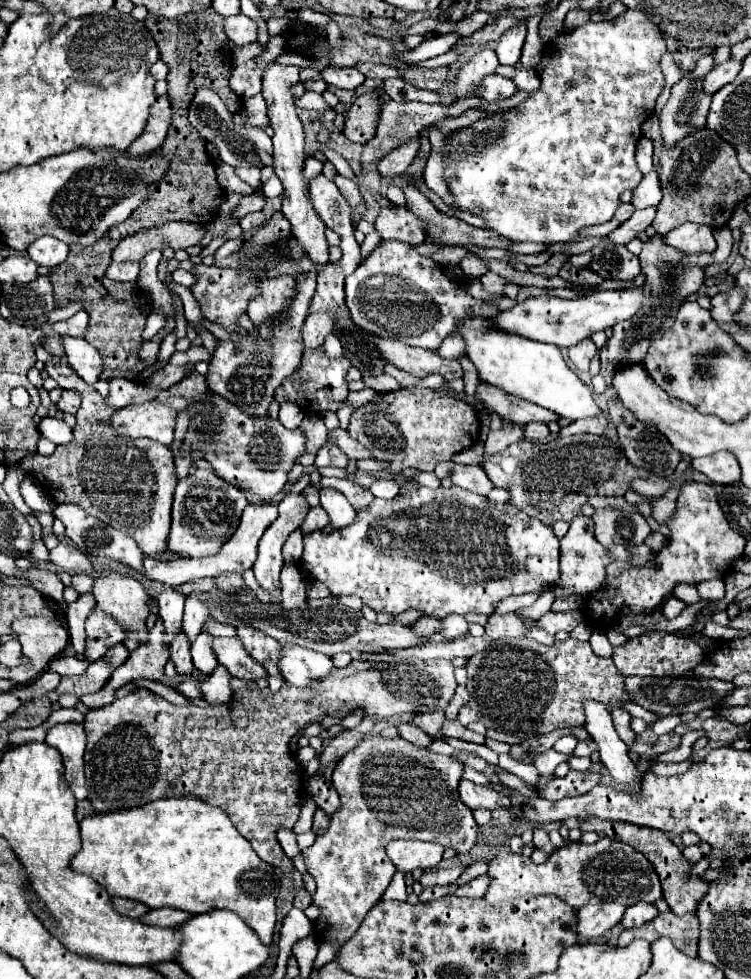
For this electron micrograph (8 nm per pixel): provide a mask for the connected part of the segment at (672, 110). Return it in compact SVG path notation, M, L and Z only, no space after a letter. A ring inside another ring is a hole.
M688 74L672 88L670 100L660 112L660 130L662 144L674 146L682 138L690 136L690 132L704 128L706 116L710 110L710 98L702 90L702 80L694 80Z

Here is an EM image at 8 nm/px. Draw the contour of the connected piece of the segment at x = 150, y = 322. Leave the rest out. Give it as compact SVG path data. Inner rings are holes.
M153 310L146 320L146 325L142 334L145 341L150 341L161 329L166 325L166 316L160 314L157 310Z

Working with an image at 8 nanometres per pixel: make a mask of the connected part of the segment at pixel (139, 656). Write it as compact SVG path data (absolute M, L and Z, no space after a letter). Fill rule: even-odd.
M162 620L156 622L156 626L150 630L148 638L150 638L148 644L138 646L136 650L132 650L128 660L114 670L114 674L110 676L110 680L104 684L102 690L84 696L82 702L88 704L90 708L100 708L104 704L114 702L114 698L116 698L114 692L118 688L122 688L124 684L128 684L128 682L134 682L134 680L160 682L164 678L164 666L170 658L168 646L164 644ZM160 662L162 662L162 668L160 668Z

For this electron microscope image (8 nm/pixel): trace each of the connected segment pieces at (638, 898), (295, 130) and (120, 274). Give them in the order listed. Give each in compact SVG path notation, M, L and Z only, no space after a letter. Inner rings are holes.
M602 836L596 844L570 842L554 850L550 858L540 865L535 865L528 856L502 852L490 862L488 878L490 886L482 900L494 908L524 894L554 894L574 910L590 902L618 902L632 906L638 902L656 904L662 898L660 880L646 856L608 836Z
M270 62L268 68L264 70L264 84L262 84L262 94L264 100L268 104L268 118L270 124L274 128L274 172L276 176L282 180L284 186L284 200L282 200L282 214L290 220L292 224L292 236L296 236L296 240L302 242L302 246L306 248L308 258L314 264L326 264L328 262L328 242L324 236L326 224L322 222L322 218L316 214L312 200L310 200L310 190L308 190L308 182L304 180L304 130L300 124L300 118L296 114L296 106L292 102L292 92L290 86L296 84L300 80L300 68L298 66L282 66L276 62Z
M112 262L106 270L106 278L114 282L136 282L138 272L140 272L140 266L136 262L124 262L124 264Z

